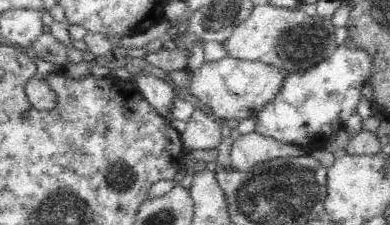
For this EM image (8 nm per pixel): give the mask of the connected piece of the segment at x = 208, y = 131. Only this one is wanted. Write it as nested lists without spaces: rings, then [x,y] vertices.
[[[196,108],[181,133],[184,149],[212,149],[222,142],[220,123],[206,111]]]

